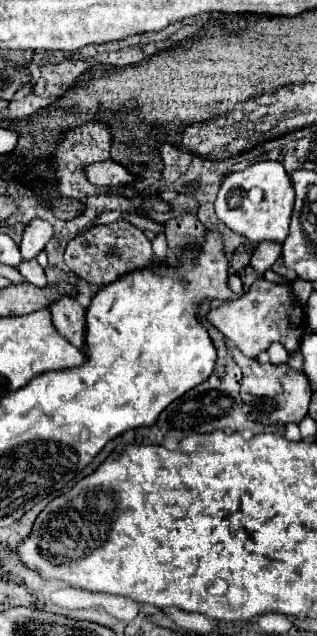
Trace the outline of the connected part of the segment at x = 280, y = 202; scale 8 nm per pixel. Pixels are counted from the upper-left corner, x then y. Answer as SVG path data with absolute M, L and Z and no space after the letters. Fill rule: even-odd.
M266 160L266 162L256 162L254 166L240 170L240 172L232 172L224 178L218 198L214 202L214 210L216 216L238 236L248 238L254 244L260 242L278 242L282 244L288 236L288 224L290 224L290 214L292 214L292 206L294 206L294 190L292 190L292 182L290 176L286 174L284 166L274 162L274 160ZM260 186L264 190L264 198L260 204L252 204L248 200L248 190Z

